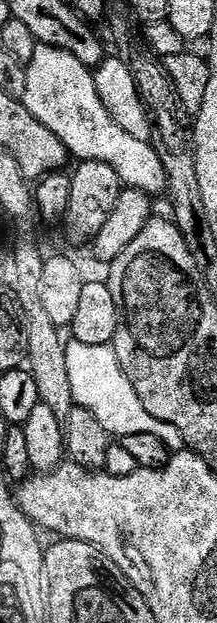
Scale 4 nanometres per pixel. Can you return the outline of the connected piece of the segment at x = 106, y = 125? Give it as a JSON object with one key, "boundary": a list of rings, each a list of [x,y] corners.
{"boundary":[[[38,45],[35,56],[25,67],[27,72],[27,88],[23,99],[25,107],[39,120],[63,140],[70,155],[82,162],[99,160],[103,164],[111,164],[115,172],[119,172],[119,180],[130,190],[141,190],[150,196],[164,195],[167,190],[163,160],[155,152],[152,141],[131,136],[131,132],[123,132],[119,124],[103,108],[103,100],[99,100],[99,92],[95,88],[93,70],[55,46]]]}

